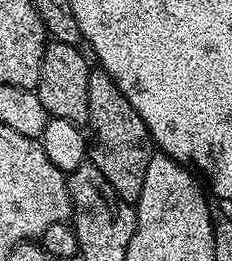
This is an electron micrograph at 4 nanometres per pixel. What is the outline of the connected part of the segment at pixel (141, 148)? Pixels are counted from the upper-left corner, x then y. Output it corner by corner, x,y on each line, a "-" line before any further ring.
101,68
91,69
88,76
88,158
104,172
120,200
137,204
144,188
144,172
152,157
152,139
140,112
128,104
128,96
116,88
116,80

